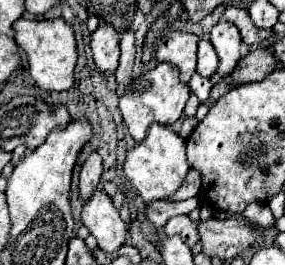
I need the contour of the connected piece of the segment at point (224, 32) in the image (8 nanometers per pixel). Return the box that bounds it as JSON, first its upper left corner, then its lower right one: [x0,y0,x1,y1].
[210,20,242,78]

